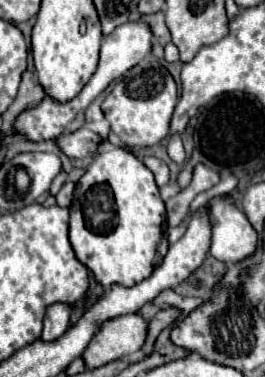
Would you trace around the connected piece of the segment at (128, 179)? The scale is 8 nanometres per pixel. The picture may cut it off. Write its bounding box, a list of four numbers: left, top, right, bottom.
[70,137,168,287]

